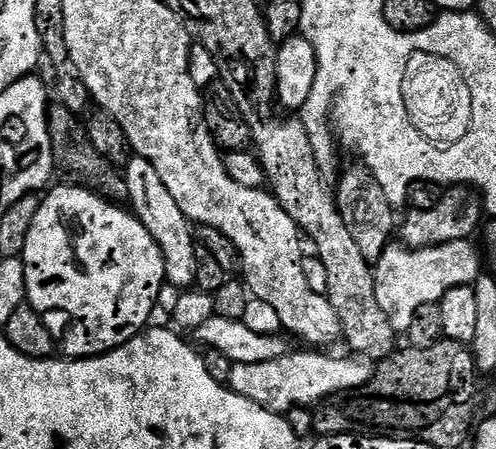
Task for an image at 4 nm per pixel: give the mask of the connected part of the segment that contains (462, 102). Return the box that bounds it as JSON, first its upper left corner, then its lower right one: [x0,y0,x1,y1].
[402,52,472,145]

